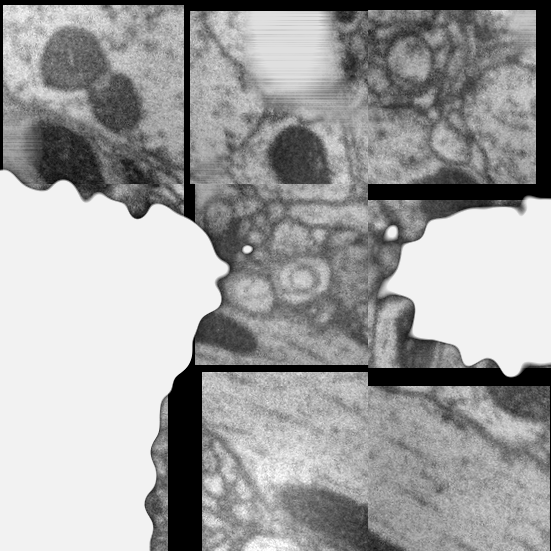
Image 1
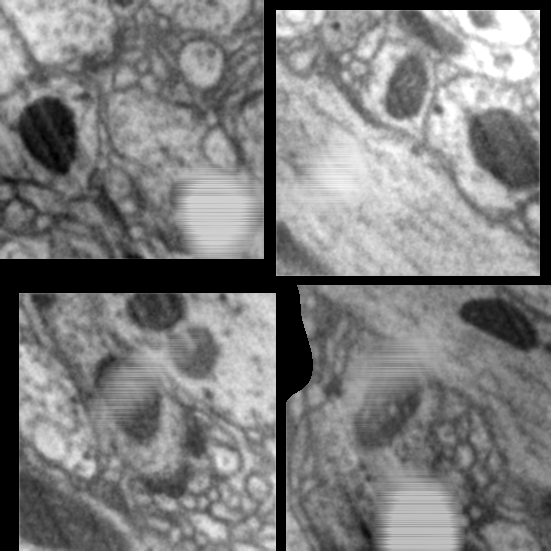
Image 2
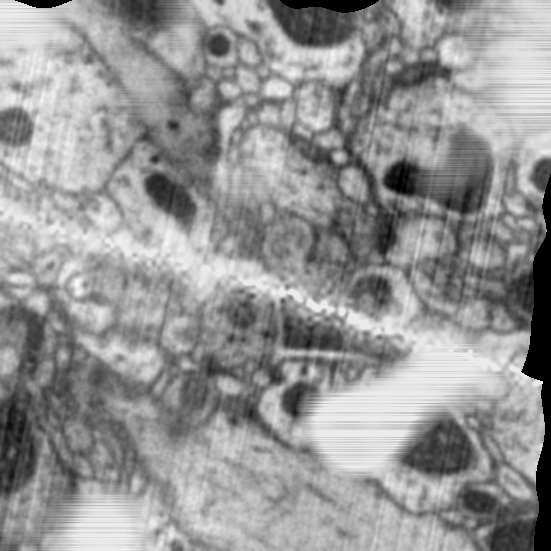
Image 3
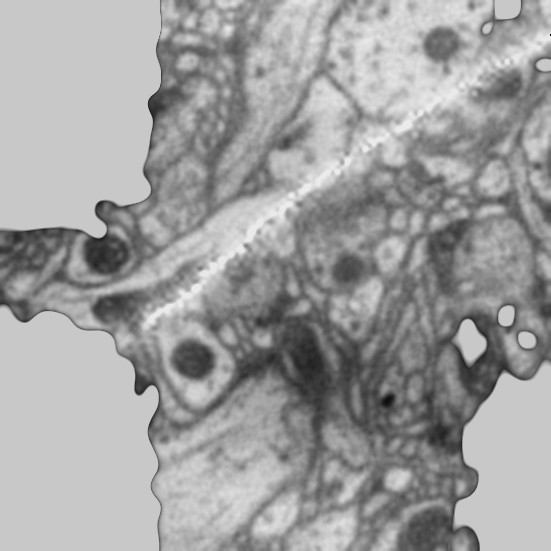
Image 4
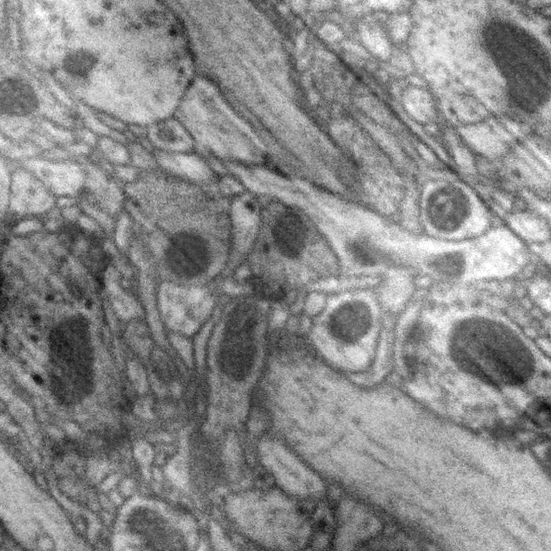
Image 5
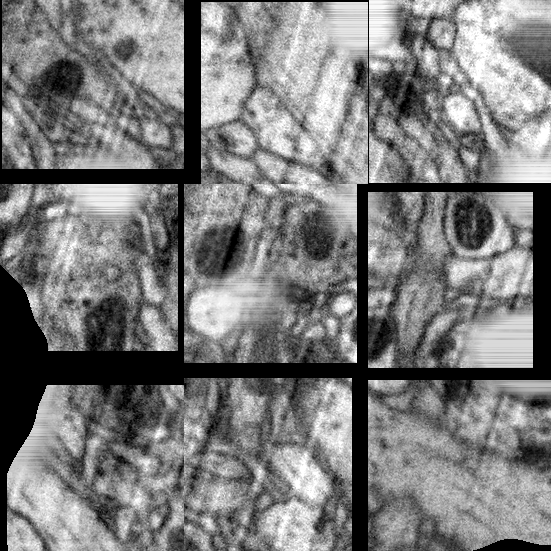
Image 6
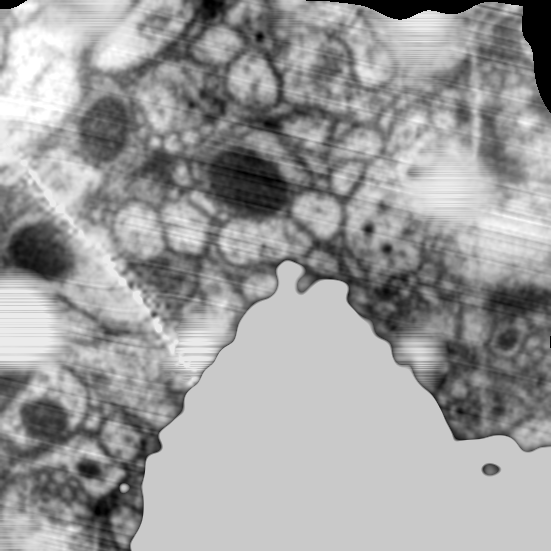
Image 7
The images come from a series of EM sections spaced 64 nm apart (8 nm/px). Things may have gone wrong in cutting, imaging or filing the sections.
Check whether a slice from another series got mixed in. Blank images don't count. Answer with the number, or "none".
7

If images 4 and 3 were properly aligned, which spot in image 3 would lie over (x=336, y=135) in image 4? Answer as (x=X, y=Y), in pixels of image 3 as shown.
(x=134, y=204)

